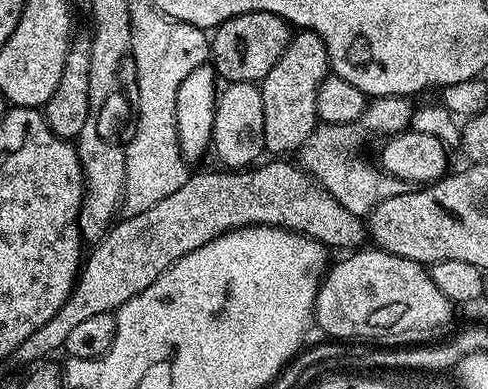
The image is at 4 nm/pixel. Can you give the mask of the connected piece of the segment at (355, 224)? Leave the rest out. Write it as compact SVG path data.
M282 157L270 162L274 163L259 162L249 169L195 170L186 178L184 185L176 189L176 193L152 205L152 209L144 209L144 213L119 218L107 231L106 236L89 248L78 272L78 282L74 284L68 301L60 305L52 321L44 321L44 325L40 325L40 329L36 329L32 337L28 337L19 345L16 359L34 365L53 356L50 355L53 351L61 352L65 348L68 333L72 333L72 329L75 325L80 325L80 321L96 317L96 313L117 312L119 307L125 305L132 297L136 297L136 293L144 293L144 289L148 289L148 285L152 285L152 281L156 281L156 277L164 274L173 263L180 261L180 257L192 253L192 249L200 249L200 245L208 245L208 241L229 231L241 227L283 227L286 231L307 235L310 239L322 243L327 249L358 249L367 242L368 227L363 216L354 215L348 209L344 209L344 205L340 205L340 201L336 201L336 197L324 190L321 183L301 166L293 167L292 164L286 163L290 161Z

